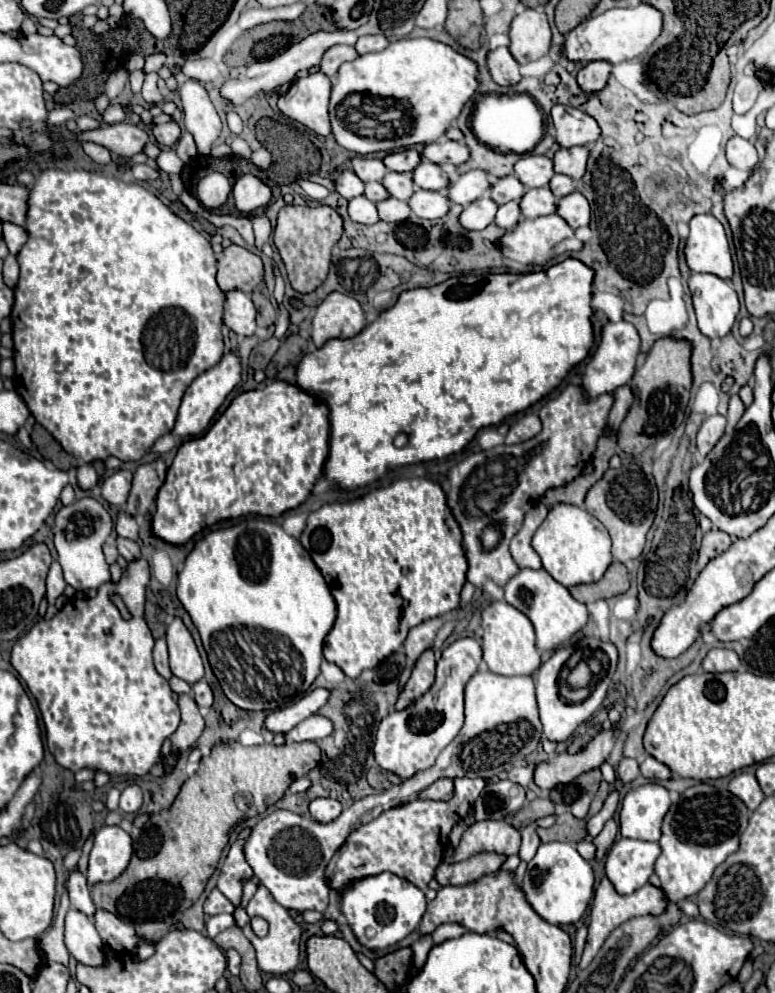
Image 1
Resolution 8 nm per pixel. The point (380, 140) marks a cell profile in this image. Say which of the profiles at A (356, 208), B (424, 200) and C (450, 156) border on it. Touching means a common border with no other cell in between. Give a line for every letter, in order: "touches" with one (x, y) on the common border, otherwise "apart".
A: apart
B: apart
C: touches (435, 141)

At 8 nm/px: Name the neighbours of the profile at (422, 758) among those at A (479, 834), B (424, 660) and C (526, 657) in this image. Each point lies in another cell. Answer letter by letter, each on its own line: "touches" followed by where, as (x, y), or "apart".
A: apart
B: touches (424, 692)
C: touches (482, 649)

